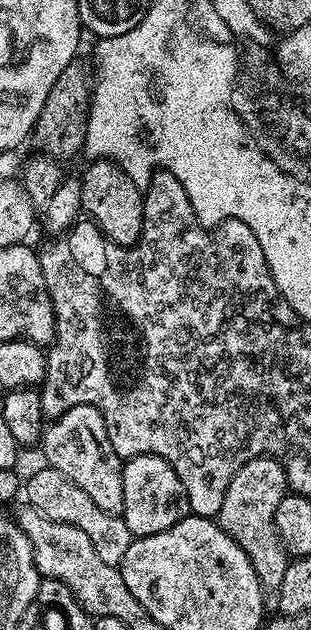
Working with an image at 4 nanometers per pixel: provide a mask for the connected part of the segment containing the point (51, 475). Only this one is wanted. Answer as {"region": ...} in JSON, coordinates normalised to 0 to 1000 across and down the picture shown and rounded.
{"region":[[[170,741],[122,744],[96,757],[93,800],[164,821],[174,827],[209,827],[222,833],[267,840],[283,856],[302,865],[302,871],[334,887],[334,894],[370,900],[389,898],[399,881],[412,875],[424,857],[424,848],[402,825],[389,819],[357,817],[318,806],[257,771]]]}

